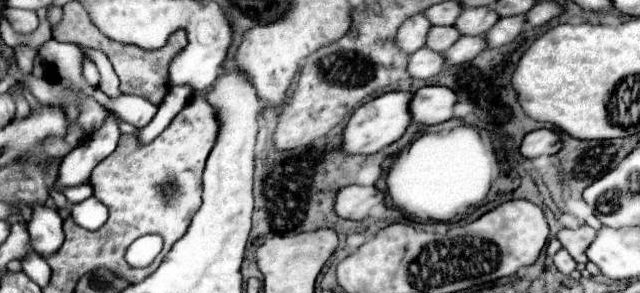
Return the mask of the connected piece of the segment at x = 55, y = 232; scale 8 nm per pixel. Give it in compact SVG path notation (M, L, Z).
M35 203L31 213L31 219L27 221L27 231L31 235L31 247L39 255L47 257L55 253L63 243L63 227L61 217L53 207L47 207L45 203Z

